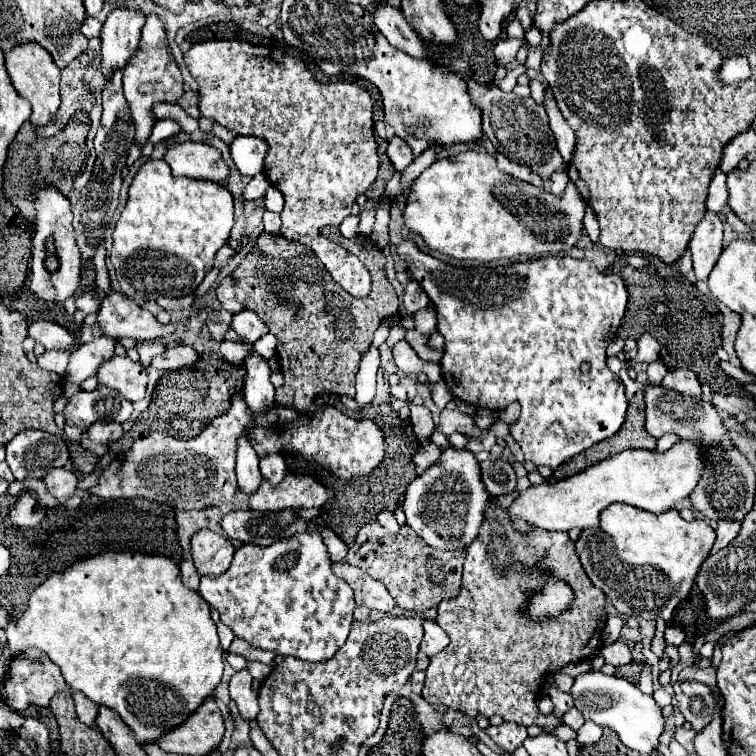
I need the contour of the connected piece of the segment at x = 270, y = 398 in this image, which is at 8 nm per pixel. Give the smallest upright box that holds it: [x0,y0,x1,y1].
[244,351,274,417]

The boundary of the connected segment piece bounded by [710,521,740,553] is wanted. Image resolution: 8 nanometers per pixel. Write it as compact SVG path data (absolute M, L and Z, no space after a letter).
M718 521L718 527L716 527L716 541L714 541L714 547L710 549L710 553L716 553L718 549L724 549L740 531L740 523L734 523L734 521Z

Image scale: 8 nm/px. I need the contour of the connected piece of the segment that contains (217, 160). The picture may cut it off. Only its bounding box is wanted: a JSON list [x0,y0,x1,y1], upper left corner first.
[164,141,228,185]

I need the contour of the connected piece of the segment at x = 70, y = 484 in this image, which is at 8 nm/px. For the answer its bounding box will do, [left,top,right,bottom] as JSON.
[44,469,78,499]

